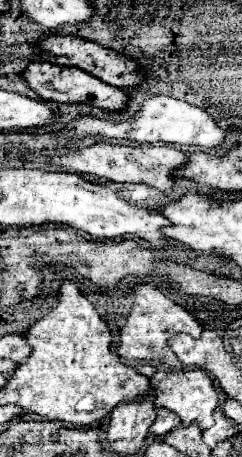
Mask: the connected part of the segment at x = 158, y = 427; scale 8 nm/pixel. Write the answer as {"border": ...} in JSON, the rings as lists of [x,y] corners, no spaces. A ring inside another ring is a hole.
{"border":[[[158,408],[156,414],[158,414],[158,416],[156,416],[154,424],[150,426],[150,432],[152,432],[158,440],[162,440],[174,426],[180,424],[180,418],[178,418],[172,410],[166,410],[166,408]]]}

